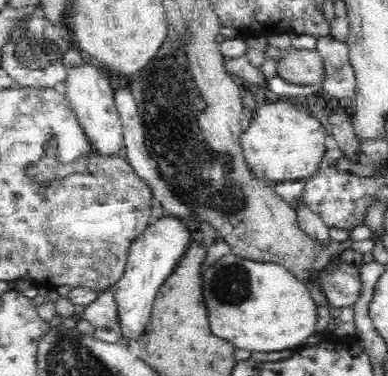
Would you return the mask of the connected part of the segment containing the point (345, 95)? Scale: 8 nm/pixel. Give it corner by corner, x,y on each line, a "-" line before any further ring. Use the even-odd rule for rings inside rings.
332,36
317,38
316,50
324,63
322,93
329,95
335,106
346,107
353,114
356,95
355,70
348,56
348,45

